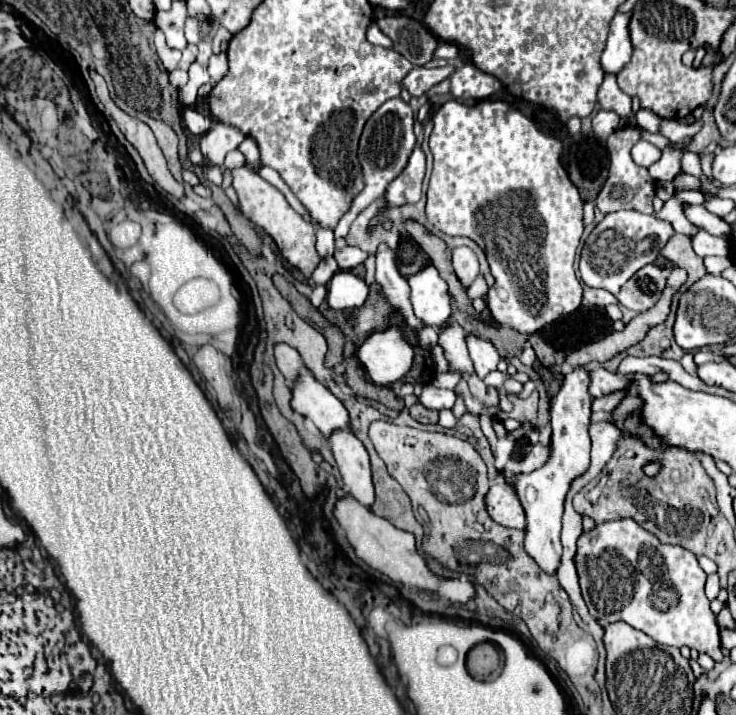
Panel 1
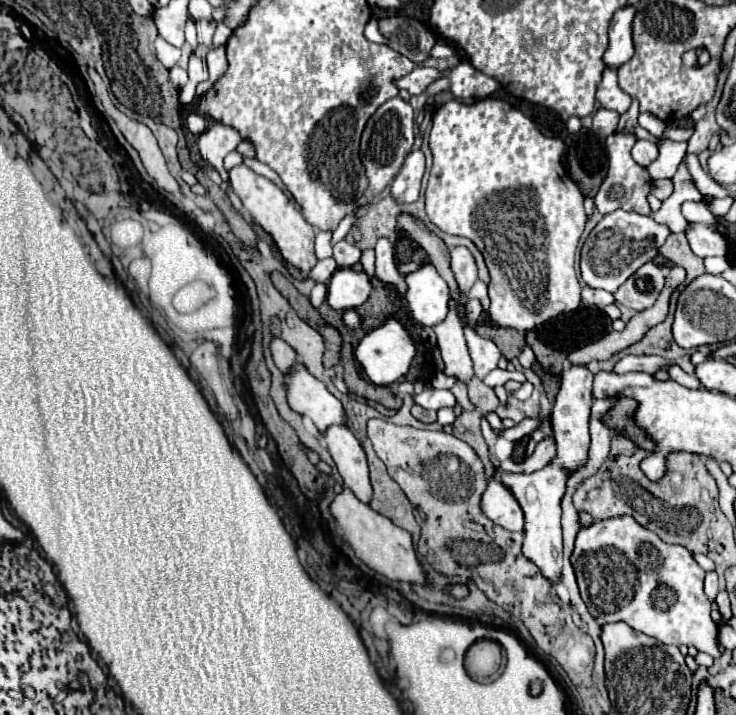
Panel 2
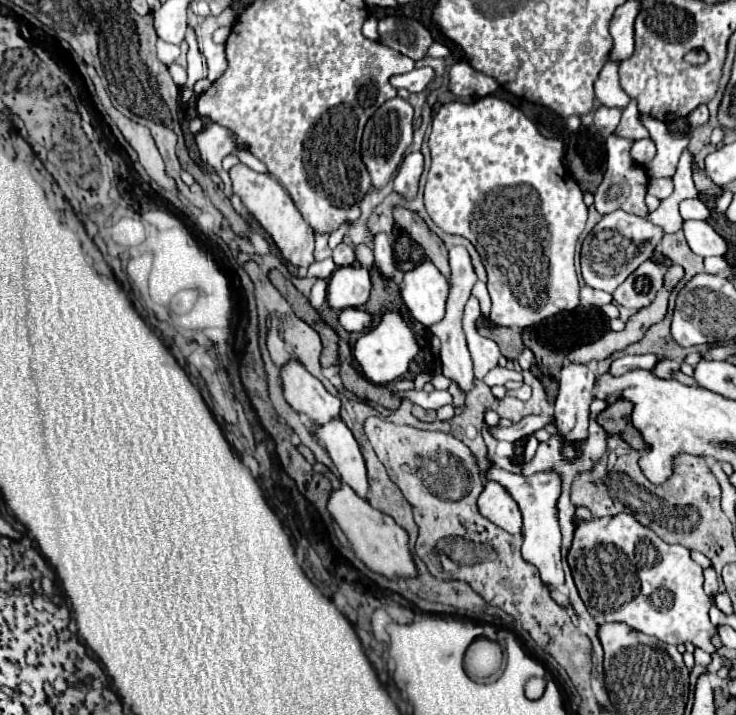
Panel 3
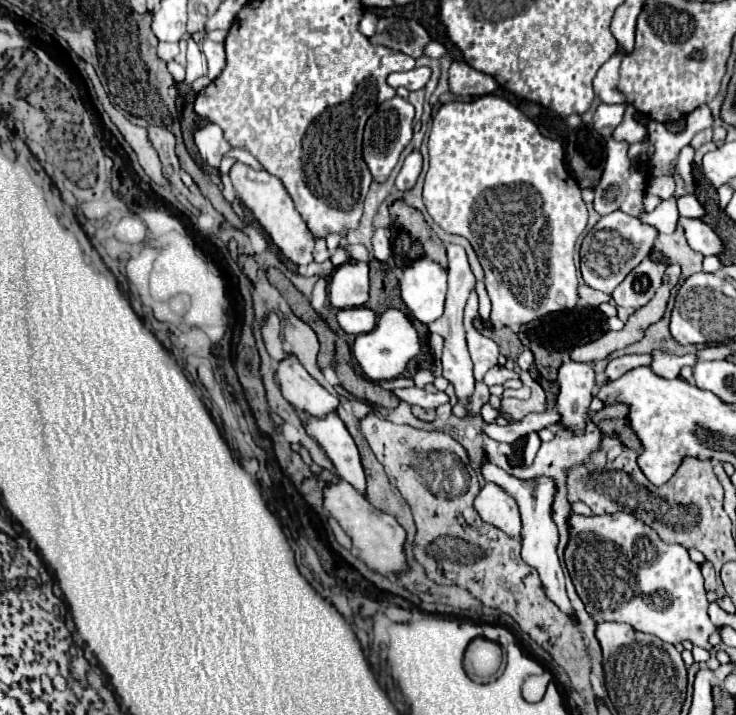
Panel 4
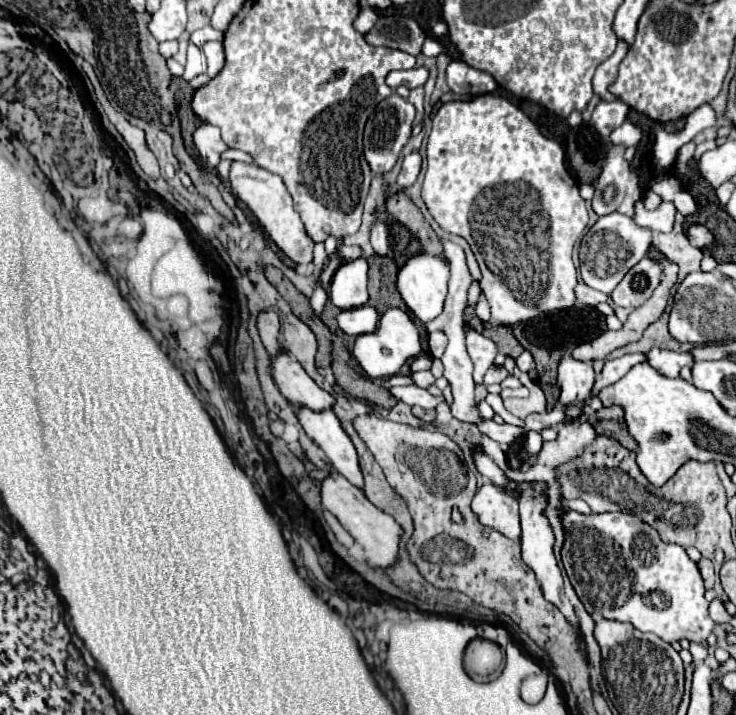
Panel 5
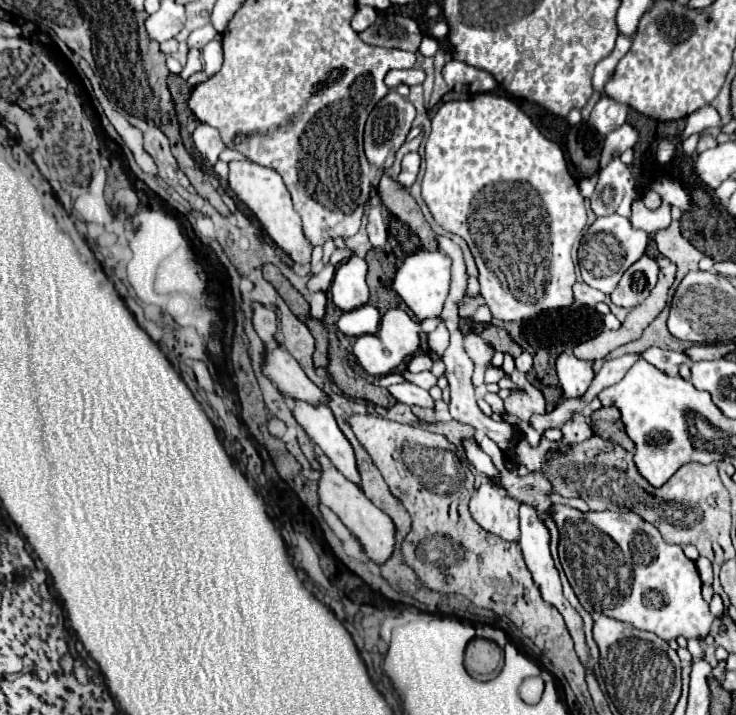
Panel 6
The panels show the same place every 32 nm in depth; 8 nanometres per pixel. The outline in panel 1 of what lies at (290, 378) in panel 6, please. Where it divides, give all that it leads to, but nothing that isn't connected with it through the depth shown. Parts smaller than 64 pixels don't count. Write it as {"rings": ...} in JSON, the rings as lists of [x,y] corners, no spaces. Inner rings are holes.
{"rings":[[[302,370],[296,376],[296,380],[290,384],[290,390],[292,410],[310,418],[324,436],[328,436],[334,428],[350,428],[344,404],[308,370]]]}

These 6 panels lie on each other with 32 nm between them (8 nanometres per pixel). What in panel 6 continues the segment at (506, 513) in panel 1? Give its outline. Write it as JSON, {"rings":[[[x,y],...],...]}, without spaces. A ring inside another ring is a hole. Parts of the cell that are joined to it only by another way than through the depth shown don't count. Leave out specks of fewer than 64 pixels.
{"rings":[[[482,482],[470,498],[472,518],[490,534],[506,540],[518,540],[518,502],[508,498],[498,486]]]}

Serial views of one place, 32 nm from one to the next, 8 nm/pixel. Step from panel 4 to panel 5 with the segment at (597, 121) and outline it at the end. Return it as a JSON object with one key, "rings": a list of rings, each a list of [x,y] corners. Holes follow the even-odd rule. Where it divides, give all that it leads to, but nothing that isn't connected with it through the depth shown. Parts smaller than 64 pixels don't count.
{"rings":[[[600,100],[600,104],[594,108],[592,112],[592,126],[600,132],[602,138],[608,138],[610,132],[614,128],[618,128],[628,114],[628,106],[624,102],[608,102],[608,100]]]}

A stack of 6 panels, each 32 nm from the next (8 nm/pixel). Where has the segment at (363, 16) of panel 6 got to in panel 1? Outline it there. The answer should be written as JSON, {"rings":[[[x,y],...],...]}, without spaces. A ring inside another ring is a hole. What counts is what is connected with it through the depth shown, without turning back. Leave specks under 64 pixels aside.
{"rings":[[[372,22],[372,24],[368,26],[366,38],[368,38],[368,42],[378,44],[378,46],[384,46],[384,48],[390,48],[390,46],[392,46],[392,40],[388,40],[388,36],[384,36],[384,34],[380,32],[380,28],[376,26],[376,22]]]}

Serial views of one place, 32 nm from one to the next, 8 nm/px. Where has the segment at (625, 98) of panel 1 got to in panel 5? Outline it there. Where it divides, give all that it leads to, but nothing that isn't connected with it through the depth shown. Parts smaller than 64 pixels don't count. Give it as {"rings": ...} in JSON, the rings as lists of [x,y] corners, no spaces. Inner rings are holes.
{"rings":[[[618,40],[618,46],[616,46],[614,54],[596,68],[596,74],[594,74],[594,92],[596,92],[600,98],[604,98],[604,100],[616,100],[616,98],[608,92],[608,84],[612,84],[612,80],[616,78],[618,64],[620,64],[620,60],[626,56],[626,52],[628,52],[628,44],[626,44],[624,40]]]}

